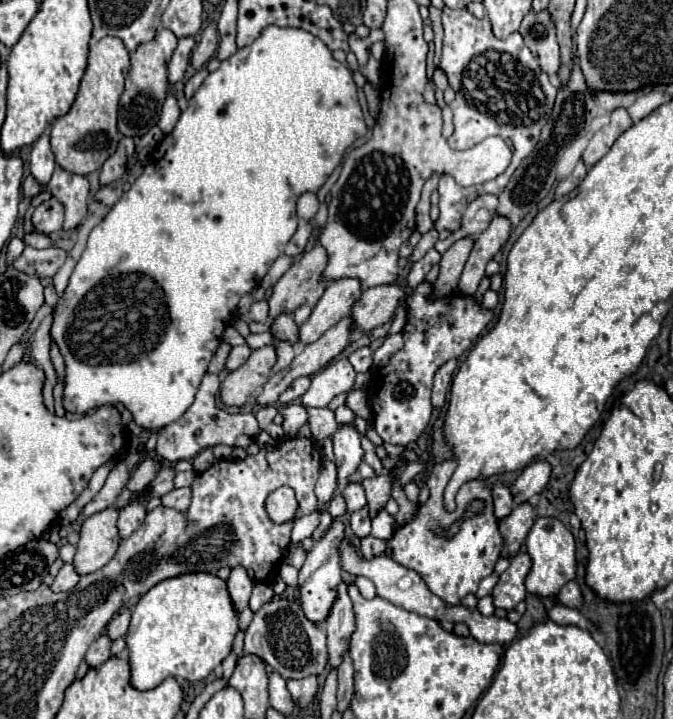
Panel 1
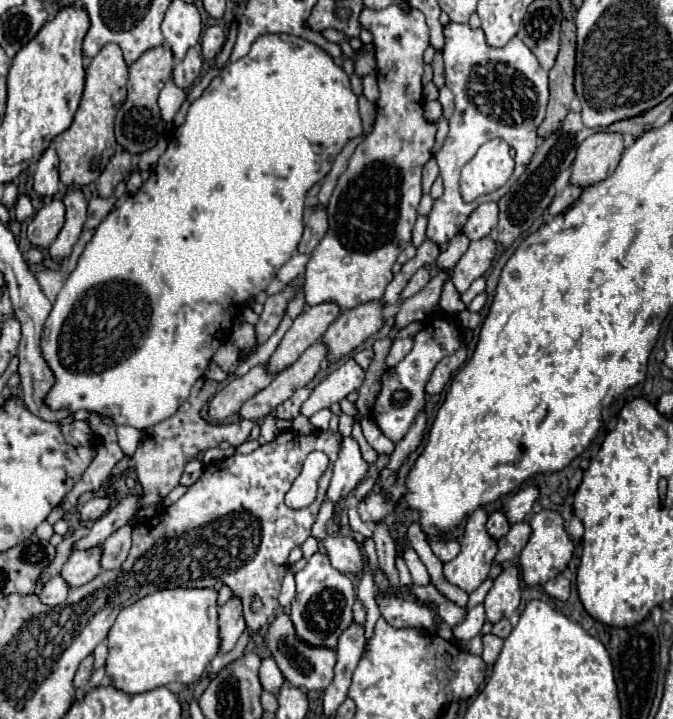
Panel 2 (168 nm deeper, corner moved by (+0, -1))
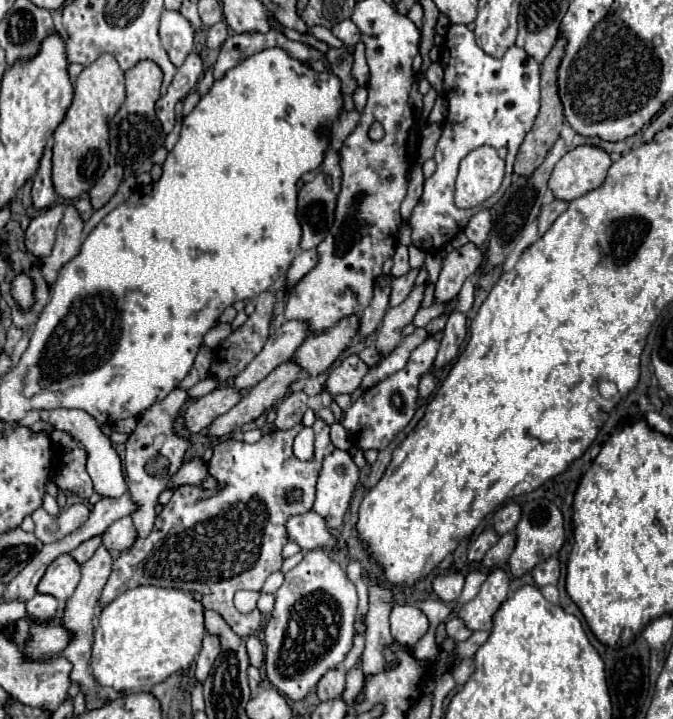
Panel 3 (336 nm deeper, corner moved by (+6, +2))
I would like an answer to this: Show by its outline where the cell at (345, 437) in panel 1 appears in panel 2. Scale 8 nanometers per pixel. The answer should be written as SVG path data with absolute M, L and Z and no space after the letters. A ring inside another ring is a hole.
M346 436L340 440L340 452L338 460L334 464L330 488L326 492L328 500L338 502L344 496L348 496L364 478L368 472L368 462L362 460L360 446L352 436Z

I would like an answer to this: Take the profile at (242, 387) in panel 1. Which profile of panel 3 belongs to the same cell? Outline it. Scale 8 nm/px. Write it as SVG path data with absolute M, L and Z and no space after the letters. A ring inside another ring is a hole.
M222 387L214 389L212 393L192 401L184 413L184 425L190 433L198 433L206 429L218 415L224 415L230 411L238 401L242 393L234 387Z

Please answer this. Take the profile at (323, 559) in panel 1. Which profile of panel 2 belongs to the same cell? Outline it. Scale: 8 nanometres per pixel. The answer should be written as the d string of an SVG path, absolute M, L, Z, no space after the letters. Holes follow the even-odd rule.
M316 552L304 570L296 572L296 598L292 600L290 618L294 620L294 628L302 640L314 646L336 648L338 636L352 622L352 606L356 602L356 590L352 580L332 568L326 554Z

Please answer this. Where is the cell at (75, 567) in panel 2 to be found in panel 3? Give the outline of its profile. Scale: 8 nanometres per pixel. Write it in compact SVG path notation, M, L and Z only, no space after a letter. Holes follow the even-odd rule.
M60 555L56 561L52 561L44 573L44 577L38 583L38 593L52 595L58 601L68 601L80 581L80 565L72 561L70 555Z

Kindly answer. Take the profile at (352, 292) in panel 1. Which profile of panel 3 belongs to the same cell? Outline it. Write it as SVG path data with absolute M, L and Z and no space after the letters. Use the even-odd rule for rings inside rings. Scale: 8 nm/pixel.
M286 321L268 337L264 349L254 357L254 361L242 373L236 375L234 387L238 391L244 391L260 383L278 365L294 357L296 349L302 345L306 335L308 335L308 325L304 325L304 321Z

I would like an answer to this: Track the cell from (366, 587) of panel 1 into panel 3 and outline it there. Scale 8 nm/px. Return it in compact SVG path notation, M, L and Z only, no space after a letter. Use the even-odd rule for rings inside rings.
M396 605L390 613L390 627L392 627L392 637L400 645L412 647L426 633L428 617L418 607Z

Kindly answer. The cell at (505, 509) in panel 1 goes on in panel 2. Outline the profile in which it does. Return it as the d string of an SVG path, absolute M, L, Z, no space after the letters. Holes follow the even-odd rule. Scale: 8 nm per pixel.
M494 510L490 514L490 518L488 518L486 528L488 528L488 534L498 540L498 538L502 538L510 530L510 522L508 522L508 518L506 518L506 514L502 510Z

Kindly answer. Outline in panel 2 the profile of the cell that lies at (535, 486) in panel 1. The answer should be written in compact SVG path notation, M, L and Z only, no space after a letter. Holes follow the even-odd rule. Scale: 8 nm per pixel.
M528 484L524 488L520 488L514 496L508 498L506 506L504 506L504 514L508 516L510 524L516 524L516 522L522 522L526 518L526 514L530 512L534 500L538 498L538 486L534 484Z

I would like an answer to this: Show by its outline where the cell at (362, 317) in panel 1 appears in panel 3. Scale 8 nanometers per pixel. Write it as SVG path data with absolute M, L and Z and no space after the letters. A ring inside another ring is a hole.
M348 317L348 321L340 321L340 325L334 325L324 333L310 333L294 353L294 363L300 365L312 377L320 375L348 347L348 343L356 335L356 329L358 319Z

